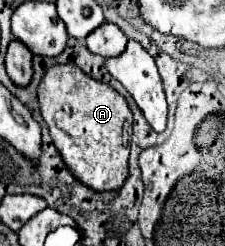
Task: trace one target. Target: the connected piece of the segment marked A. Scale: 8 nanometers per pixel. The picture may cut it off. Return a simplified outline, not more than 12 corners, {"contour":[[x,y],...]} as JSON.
{"contour":[[73,64],[37,98],[75,178],[99,192],[127,178],[127,100]]}

